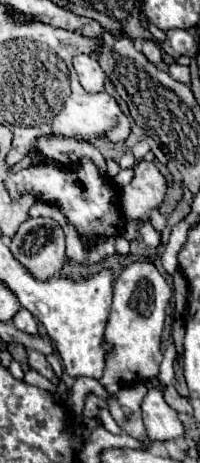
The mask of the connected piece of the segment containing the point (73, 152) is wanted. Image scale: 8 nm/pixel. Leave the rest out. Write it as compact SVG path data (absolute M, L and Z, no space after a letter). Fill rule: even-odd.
M40 137L40 141L36 141L34 149L42 151L44 155L48 155L56 161L62 161L64 165L70 163L70 167L78 167L78 161L82 157L88 157L98 167L98 171L106 179L106 183L112 183L112 179L106 173L104 157L88 141L72 141L72 139L64 139L64 137Z

